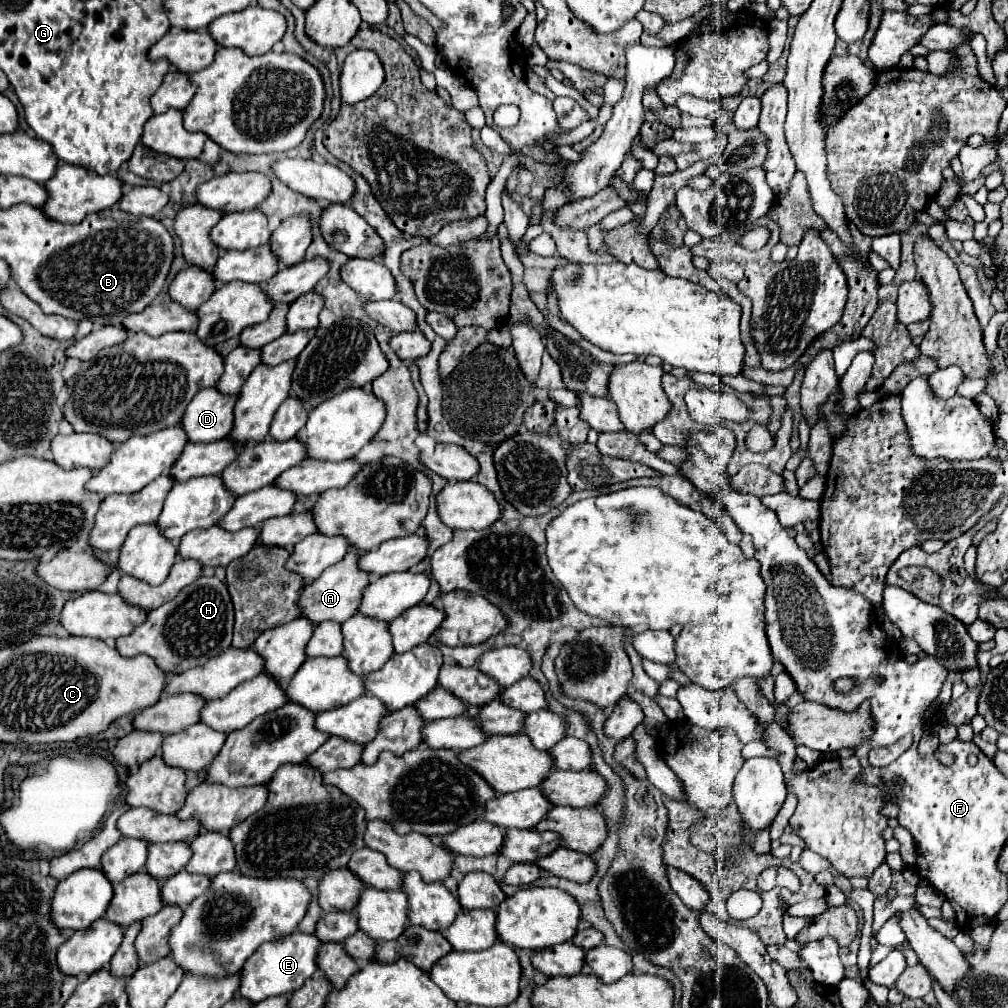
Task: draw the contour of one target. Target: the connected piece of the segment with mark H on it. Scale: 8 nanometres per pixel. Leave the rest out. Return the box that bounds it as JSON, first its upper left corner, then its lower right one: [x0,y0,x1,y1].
[116,576,234,674]

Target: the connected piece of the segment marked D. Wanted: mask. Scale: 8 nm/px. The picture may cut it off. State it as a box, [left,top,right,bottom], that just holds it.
[182,388,238,442]

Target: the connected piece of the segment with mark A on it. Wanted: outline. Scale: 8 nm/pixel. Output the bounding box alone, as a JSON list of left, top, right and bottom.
[296,554,368,626]

